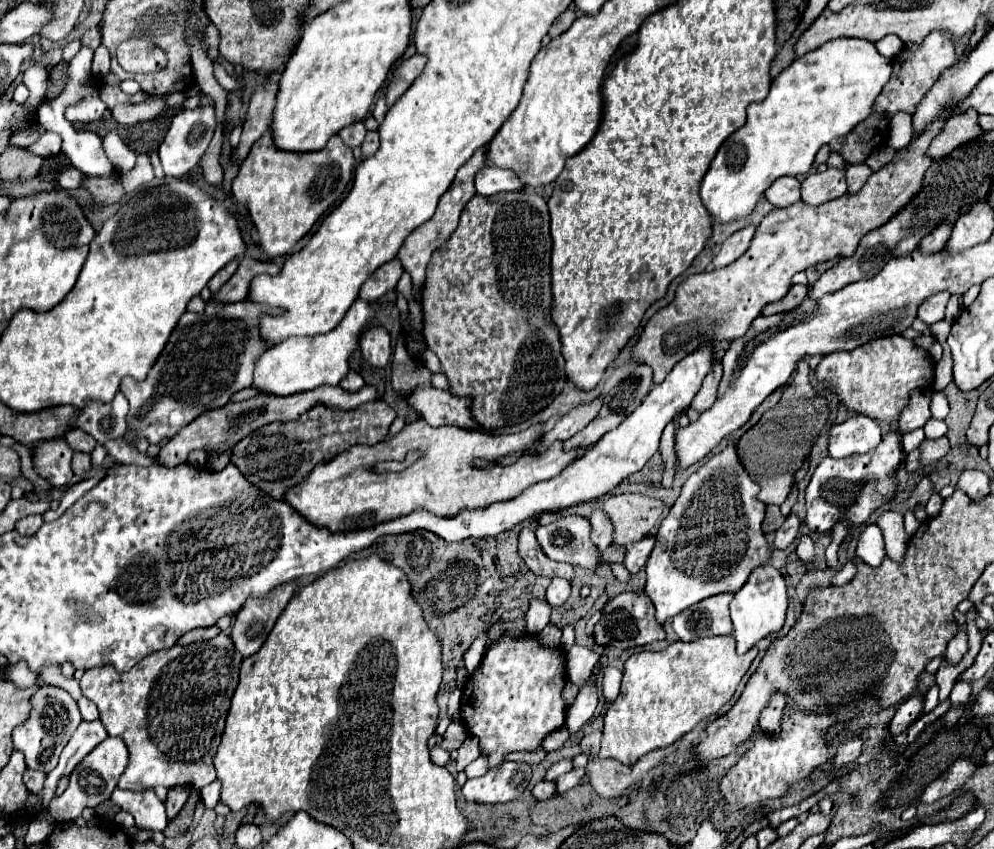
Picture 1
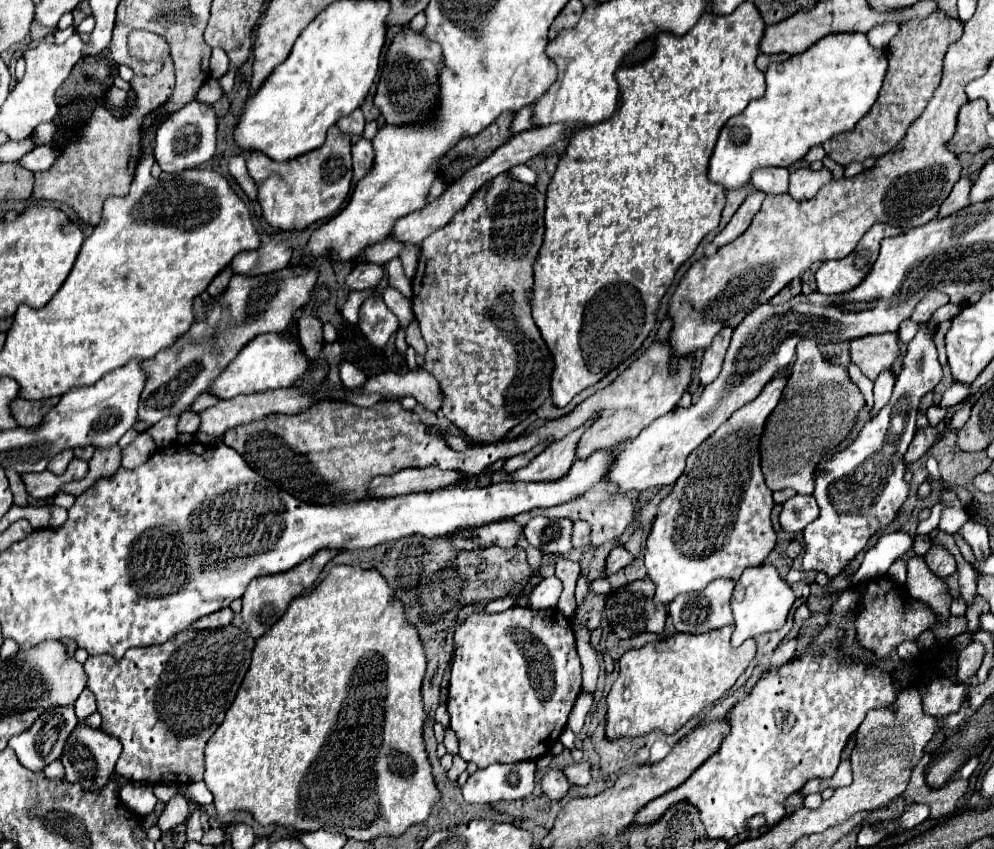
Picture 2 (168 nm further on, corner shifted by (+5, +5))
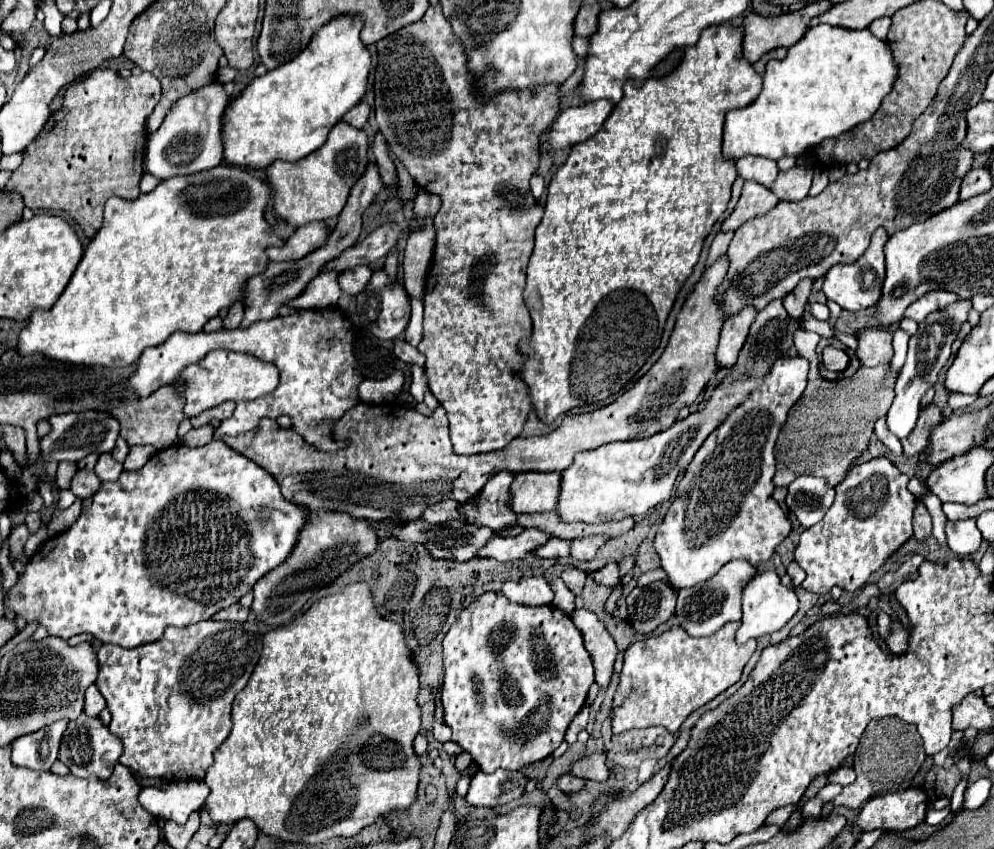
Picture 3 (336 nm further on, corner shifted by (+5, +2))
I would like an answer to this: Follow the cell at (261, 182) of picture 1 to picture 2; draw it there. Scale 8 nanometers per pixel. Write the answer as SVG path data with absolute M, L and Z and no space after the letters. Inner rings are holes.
M338 126L328 130L326 142L288 162L276 162L262 152L252 152L248 158L248 172L258 184L260 206L264 210L264 218L282 230L302 230L322 218L334 214L350 192L352 182L352 158L350 158L352 138L350 134L340 132Z

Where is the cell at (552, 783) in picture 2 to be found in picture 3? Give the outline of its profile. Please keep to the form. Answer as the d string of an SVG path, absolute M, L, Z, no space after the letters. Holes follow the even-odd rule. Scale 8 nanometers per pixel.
M566 773L566 775L562 775L562 777L558 779L558 789L560 789L560 791L564 791L564 793L580 791L584 785L586 785L586 781L584 781L584 779L578 779L578 777L570 775L570 773Z

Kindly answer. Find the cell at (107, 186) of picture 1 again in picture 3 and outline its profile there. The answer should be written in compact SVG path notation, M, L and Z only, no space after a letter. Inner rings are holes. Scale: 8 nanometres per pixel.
M98 69L90 75L72 83L66 91L64 105L54 113L42 135L30 143L24 151L22 165L12 173L4 191L18 191L24 195L24 203L30 209L66 211L84 229L86 237L94 237L102 225L102 207L106 199L120 195L124 199L136 199L140 195L138 183L144 173L144 151L146 151L146 117L154 111L162 95L162 85L154 75L140 75L122 79L110 69Z

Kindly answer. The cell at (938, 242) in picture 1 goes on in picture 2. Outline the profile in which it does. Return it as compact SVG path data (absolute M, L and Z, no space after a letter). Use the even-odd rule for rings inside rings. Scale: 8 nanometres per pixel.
M960 178L950 196L942 202L942 208L940 208L940 214L938 216L948 216L948 214L954 214L956 210L962 210L964 206L970 204L970 188L972 188L972 180L970 178Z

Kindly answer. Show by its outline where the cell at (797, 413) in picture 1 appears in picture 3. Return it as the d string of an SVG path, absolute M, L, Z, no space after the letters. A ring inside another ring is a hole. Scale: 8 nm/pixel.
M798 329L794 333L794 347L800 357L810 361L808 385L802 397L788 411L788 419L780 429L774 455L776 455L776 473L774 485L788 487L800 475L824 477L830 487L836 487L846 471L852 467L852 461L866 449L868 439L874 431L874 423L878 417L886 415L890 403L894 399L894 379L890 383L882 383L882 375L886 375L886 367L864 367L848 379L824 379L818 369L818 353L816 347L820 343L820 335Z

